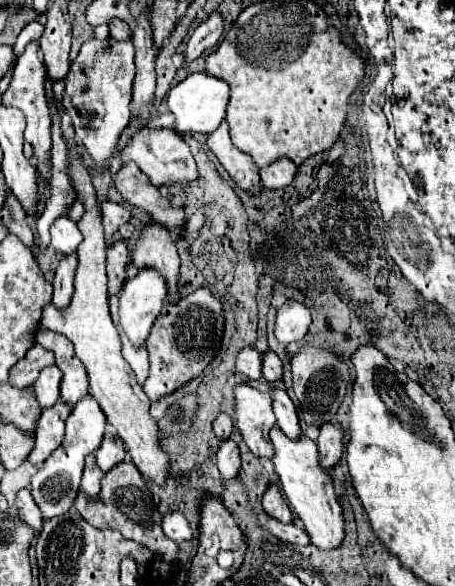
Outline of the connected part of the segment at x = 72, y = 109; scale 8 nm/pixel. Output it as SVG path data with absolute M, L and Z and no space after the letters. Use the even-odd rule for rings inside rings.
M133 34L127 40L115 40L111 36L105 40L91 38L81 46L65 78L63 108L73 122L75 136L83 140L83 146L87 148L97 174L105 172L107 168L105 164L113 154L121 132L125 130L131 118L129 102L131 102L131 86L135 76L133 58L135 58Z

